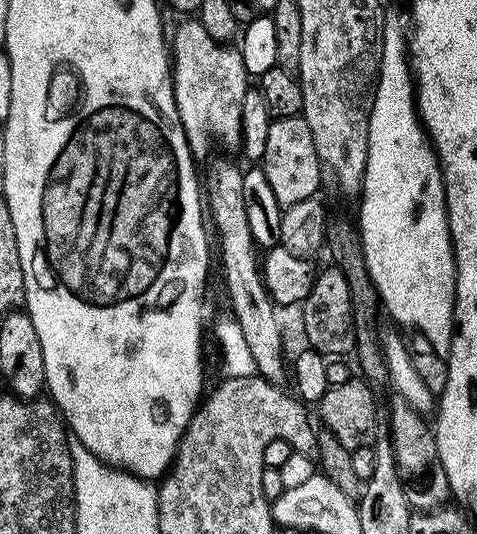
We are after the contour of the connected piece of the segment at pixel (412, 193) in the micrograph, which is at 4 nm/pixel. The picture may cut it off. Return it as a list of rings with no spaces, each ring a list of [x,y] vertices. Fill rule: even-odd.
[[[388,17],[383,27],[383,55],[381,56],[381,72],[379,73],[379,83],[377,92],[373,100],[373,112],[369,116],[369,148],[367,149],[367,171],[363,177],[363,192],[359,206],[359,220],[357,219],[357,229],[359,239],[362,242],[364,264],[371,277],[372,283],[381,301],[382,309],[395,322],[400,322],[403,326],[408,326],[411,330],[423,334],[423,338],[428,342],[430,353],[444,356],[451,353],[451,338],[455,335],[455,253],[453,244],[449,236],[449,224],[447,223],[447,205],[445,204],[445,184],[443,183],[443,167],[439,164],[439,156],[427,137],[427,131],[423,129],[422,122],[419,121],[417,109],[417,91],[413,85],[413,71],[409,61],[409,38],[399,27],[399,22],[395,18]]]

